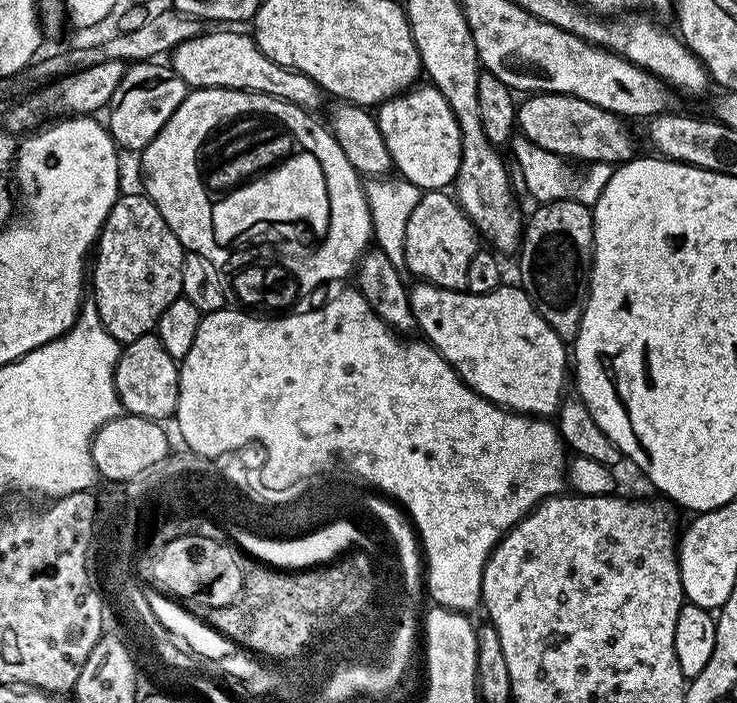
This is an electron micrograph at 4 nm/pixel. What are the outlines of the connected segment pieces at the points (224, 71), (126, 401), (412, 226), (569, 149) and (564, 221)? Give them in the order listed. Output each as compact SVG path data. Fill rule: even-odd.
M240 30L220 31L224 32L205 31L182 42L170 52L170 67L189 89L241 88L244 92L257 92L285 100L309 114L319 113L326 96L309 76L293 72L291 68L266 58L251 35L243 36Z
M155 334L134 338L134 342L121 347L114 382L125 413L157 422L167 421L167 416L168 419L175 417L180 393L180 365L166 354L166 346L162 346Z
M425 191L410 213L410 222L406 222L406 269L425 284L467 289L466 270L470 270L470 258L478 251L476 240L478 233L472 219L447 191Z
M537 92L519 101L516 110L519 135L526 137L534 146L563 156L569 161L584 160L588 164L619 166L633 159L636 140L625 121L613 112L602 110L582 98L553 92Z
M555 200L540 204L532 217L527 217L518 257L520 256L519 287L523 288L530 302L546 318L546 326L565 342L575 341L582 326L582 314L588 301L588 286L592 283L592 251L594 250L594 222L591 207L577 200Z

